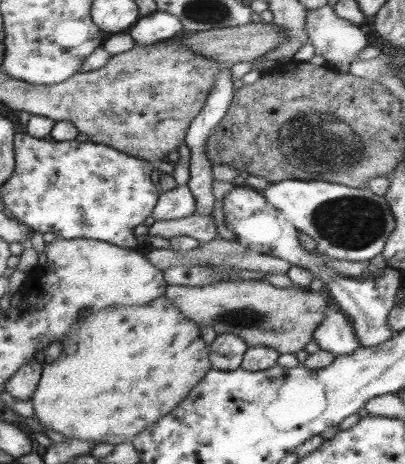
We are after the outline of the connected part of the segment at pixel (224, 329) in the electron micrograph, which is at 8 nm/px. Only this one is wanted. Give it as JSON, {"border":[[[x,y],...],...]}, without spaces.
{"border":[[[255,279],[217,281],[203,286],[166,285],[164,295],[197,326],[211,326],[219,334],[234,334],[247,347],[267,346],[277,354],[294,354],[303,349],[328,311],[327,295],[323,291],[277,288]]]}

